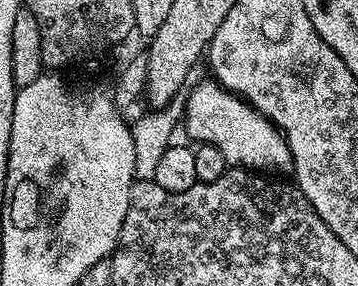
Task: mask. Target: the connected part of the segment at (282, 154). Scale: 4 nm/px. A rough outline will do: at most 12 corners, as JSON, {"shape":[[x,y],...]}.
{"shape":[[213,79],[189,89],[191,141],[227,165],[293,173],[267,116]]}

